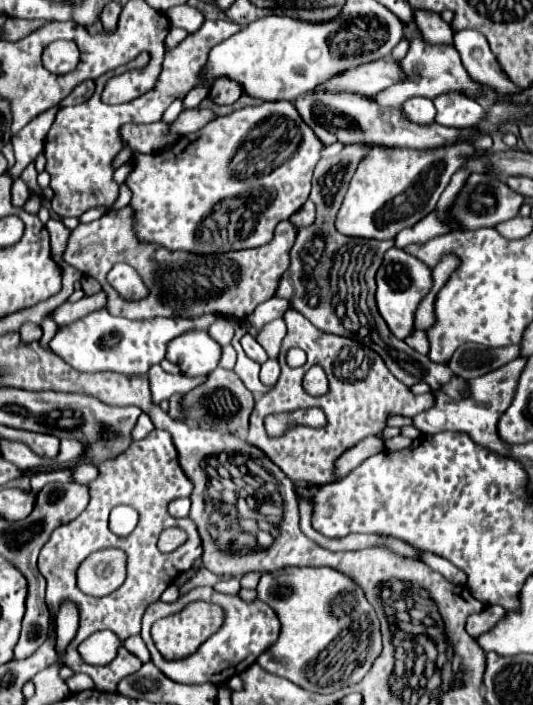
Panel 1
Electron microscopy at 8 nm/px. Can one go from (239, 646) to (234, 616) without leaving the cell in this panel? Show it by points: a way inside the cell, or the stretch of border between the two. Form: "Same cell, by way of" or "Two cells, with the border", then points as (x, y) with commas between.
Same cell, by way of (237, 631)

